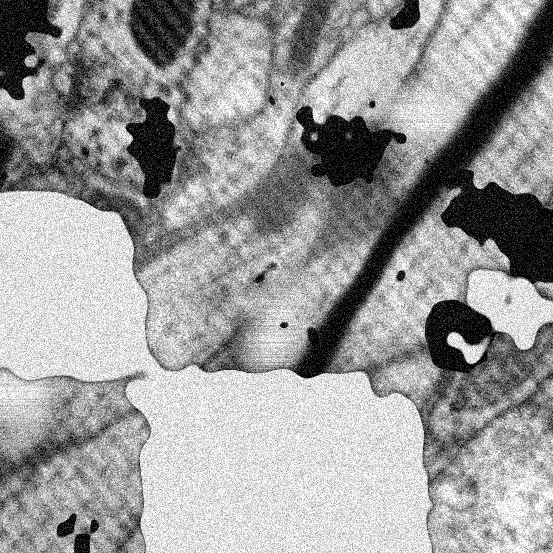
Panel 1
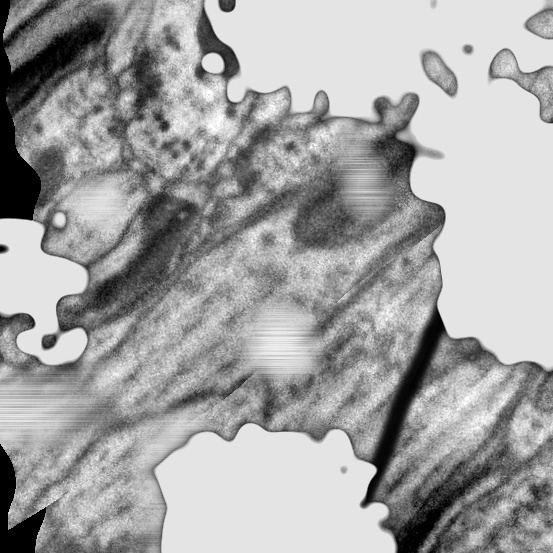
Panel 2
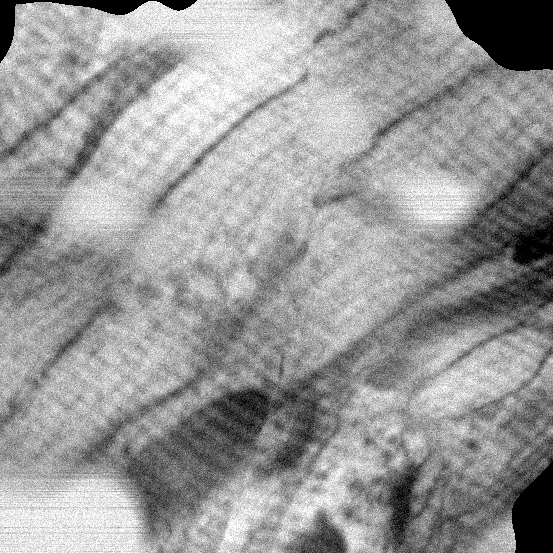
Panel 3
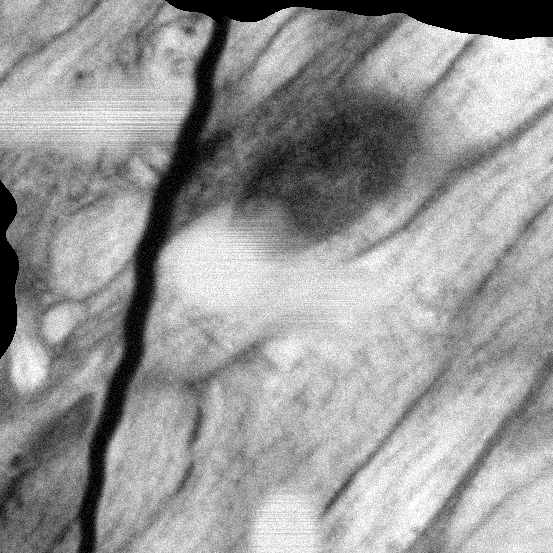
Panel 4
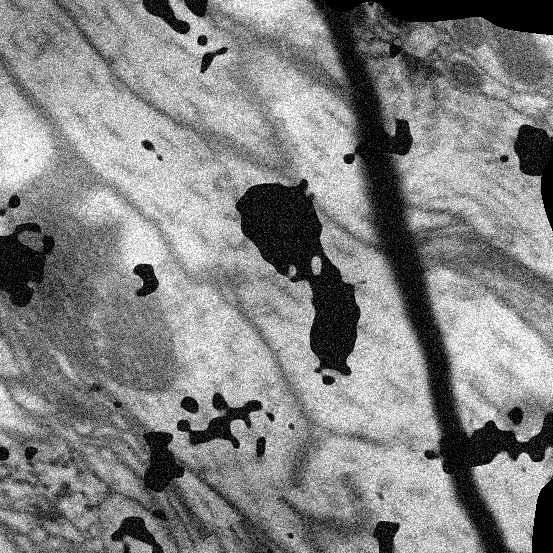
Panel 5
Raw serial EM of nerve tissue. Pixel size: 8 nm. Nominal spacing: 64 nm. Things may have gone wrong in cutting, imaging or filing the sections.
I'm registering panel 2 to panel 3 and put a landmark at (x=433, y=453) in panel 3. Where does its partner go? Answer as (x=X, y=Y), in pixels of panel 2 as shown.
(x=120, y=133)

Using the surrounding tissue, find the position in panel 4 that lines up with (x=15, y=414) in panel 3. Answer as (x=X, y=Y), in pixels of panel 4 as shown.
(x=531, y=218)

